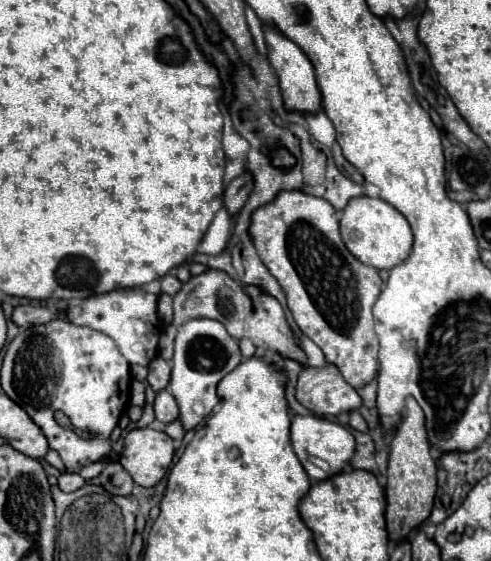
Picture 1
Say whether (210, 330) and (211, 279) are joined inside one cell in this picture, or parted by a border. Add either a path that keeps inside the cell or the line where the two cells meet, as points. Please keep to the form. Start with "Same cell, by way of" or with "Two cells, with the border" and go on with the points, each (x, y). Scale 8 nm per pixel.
Two cells, with the border (174, 346), (175, 337), (180, 326), (183, 326), (190, 320), (200, 318), (209, 318), (221, 322), (226, 327), (228, 334), (239, 341)

